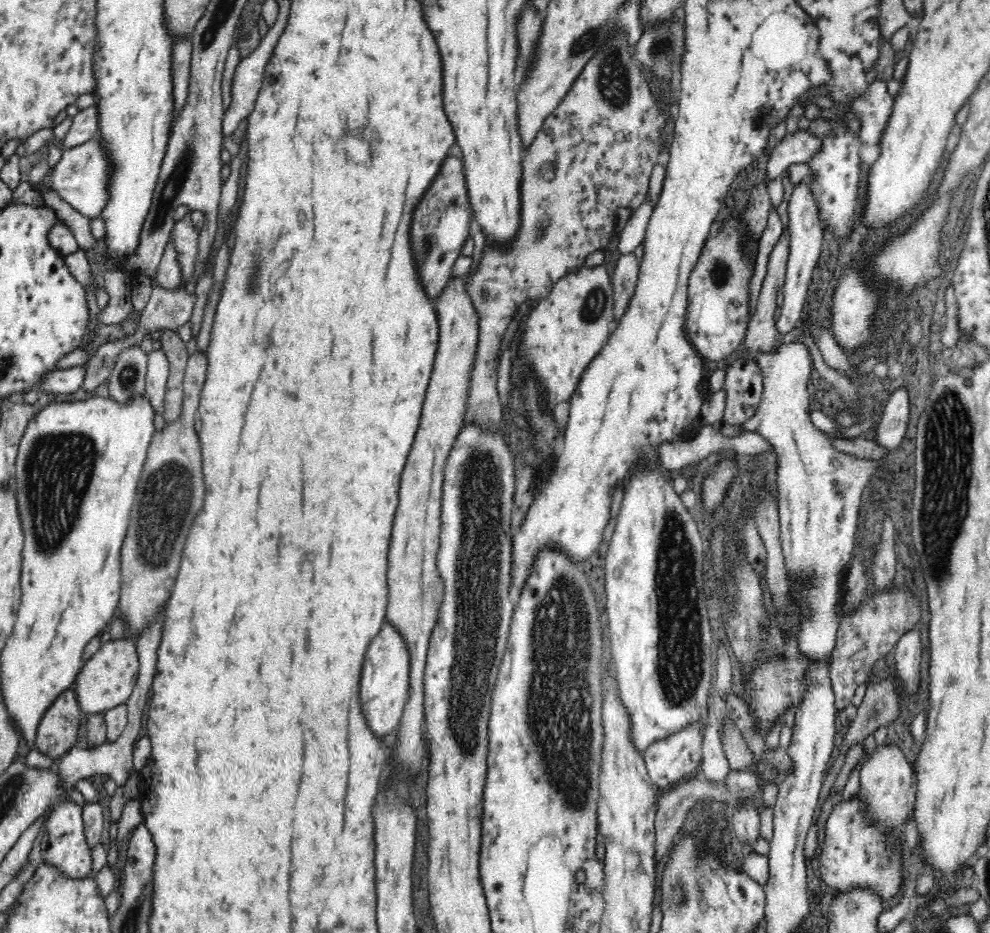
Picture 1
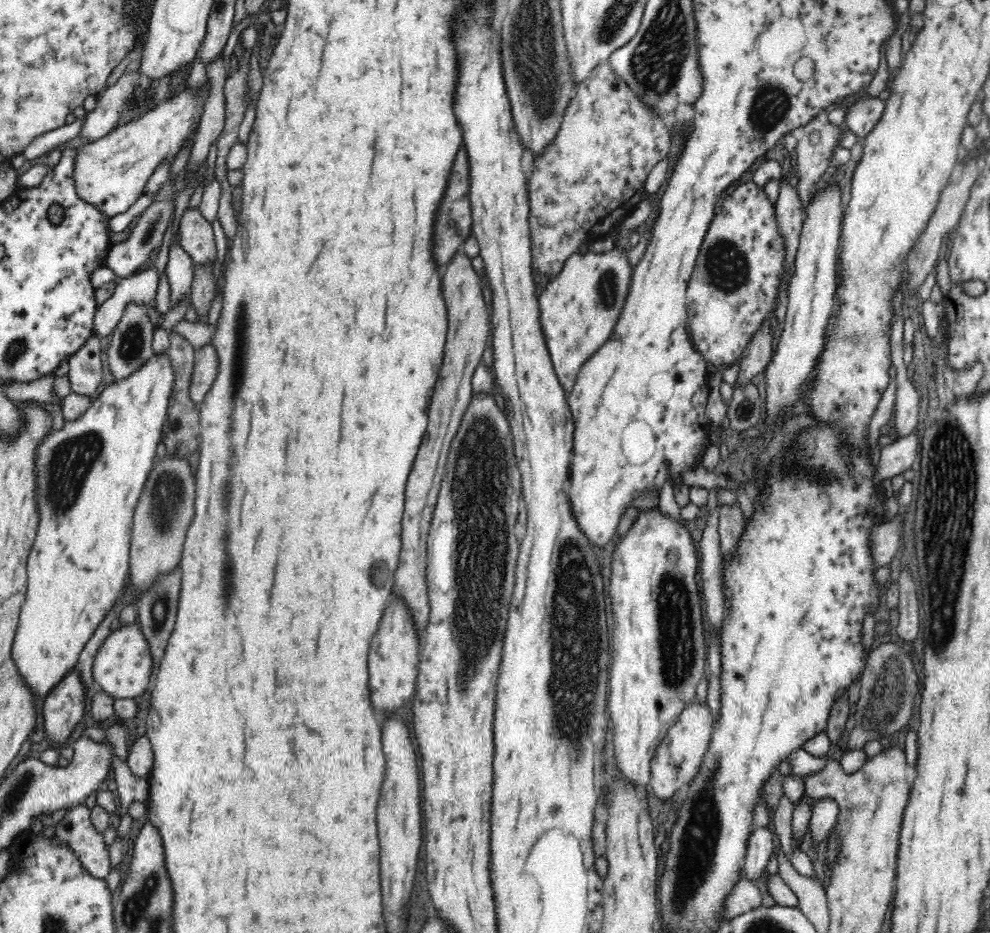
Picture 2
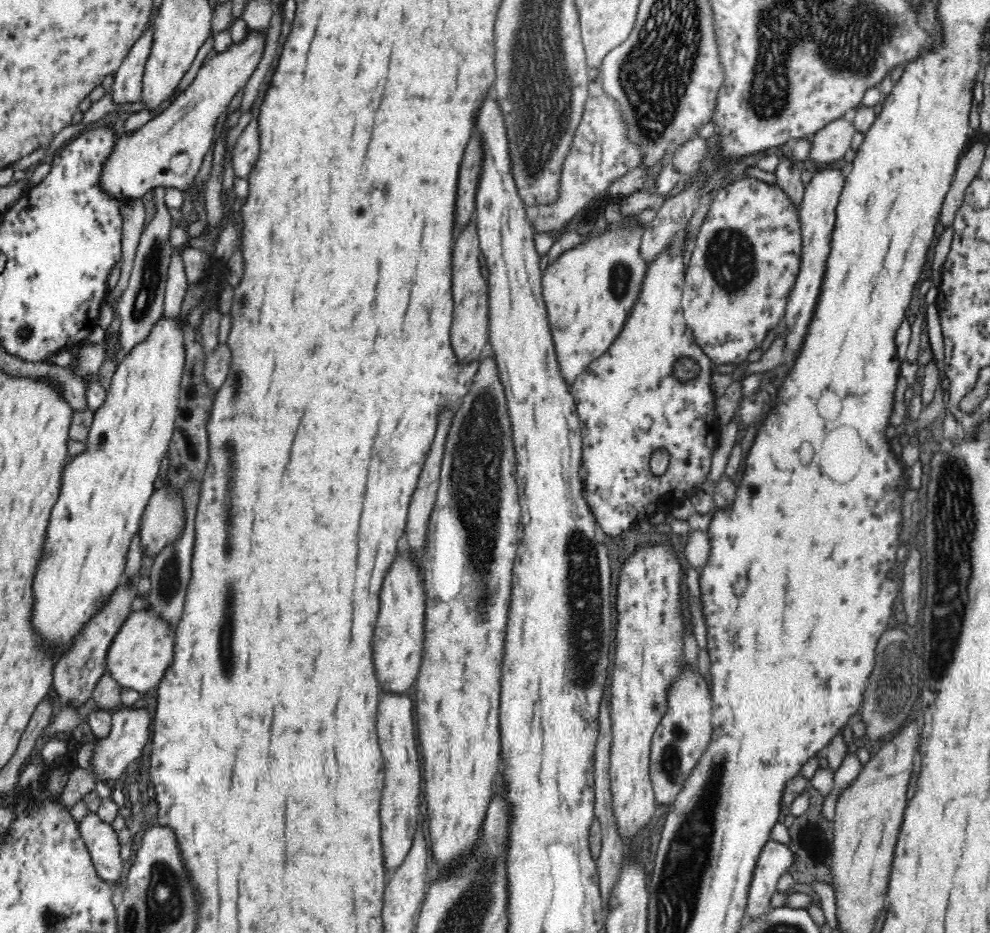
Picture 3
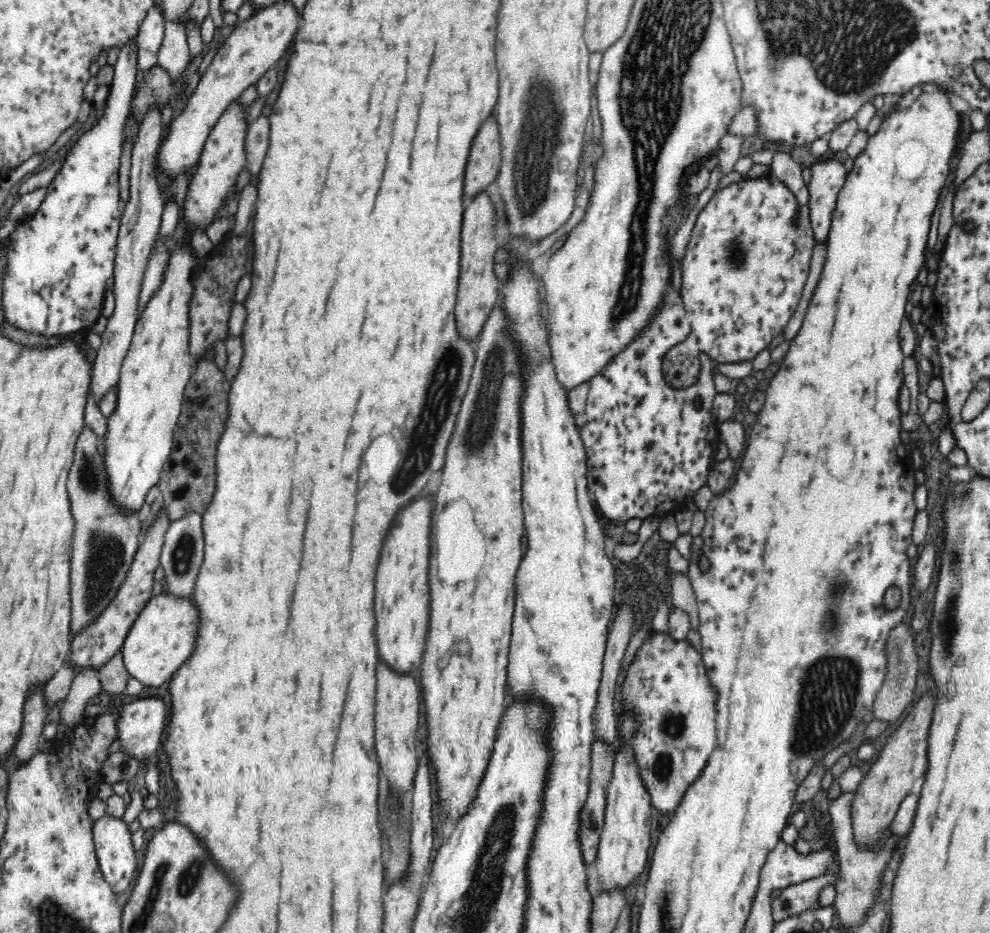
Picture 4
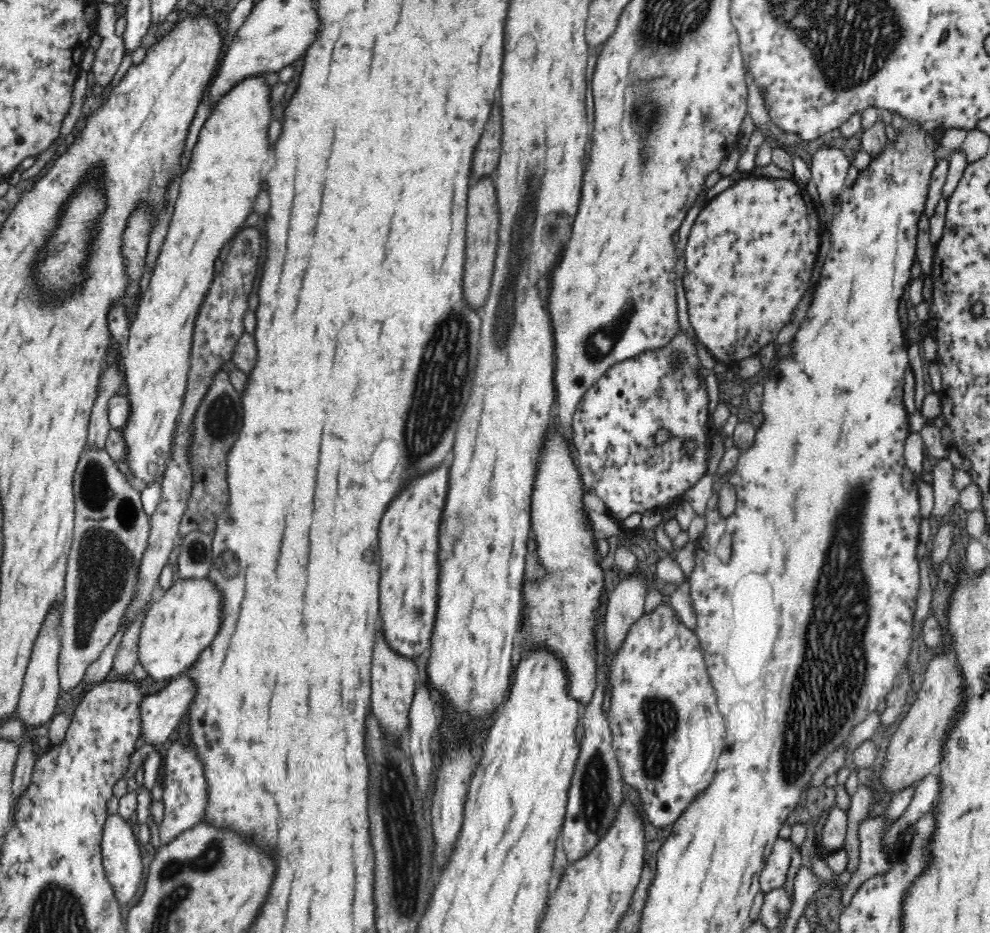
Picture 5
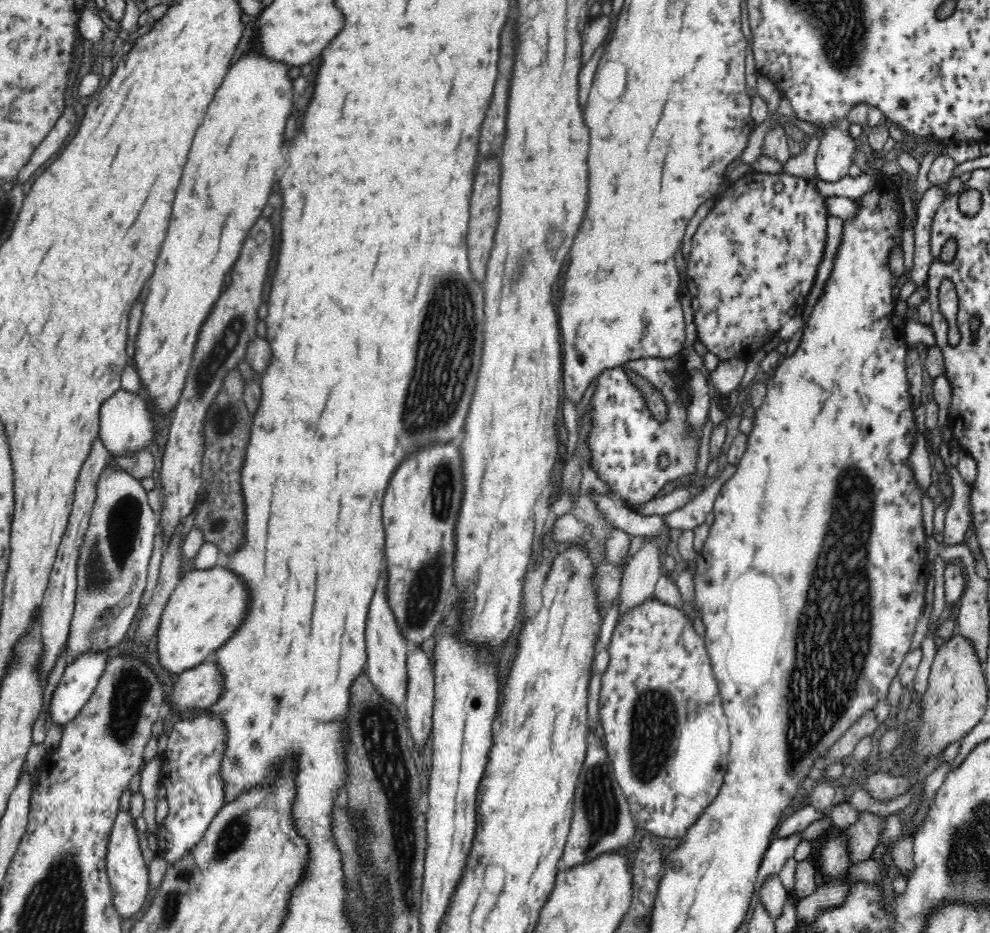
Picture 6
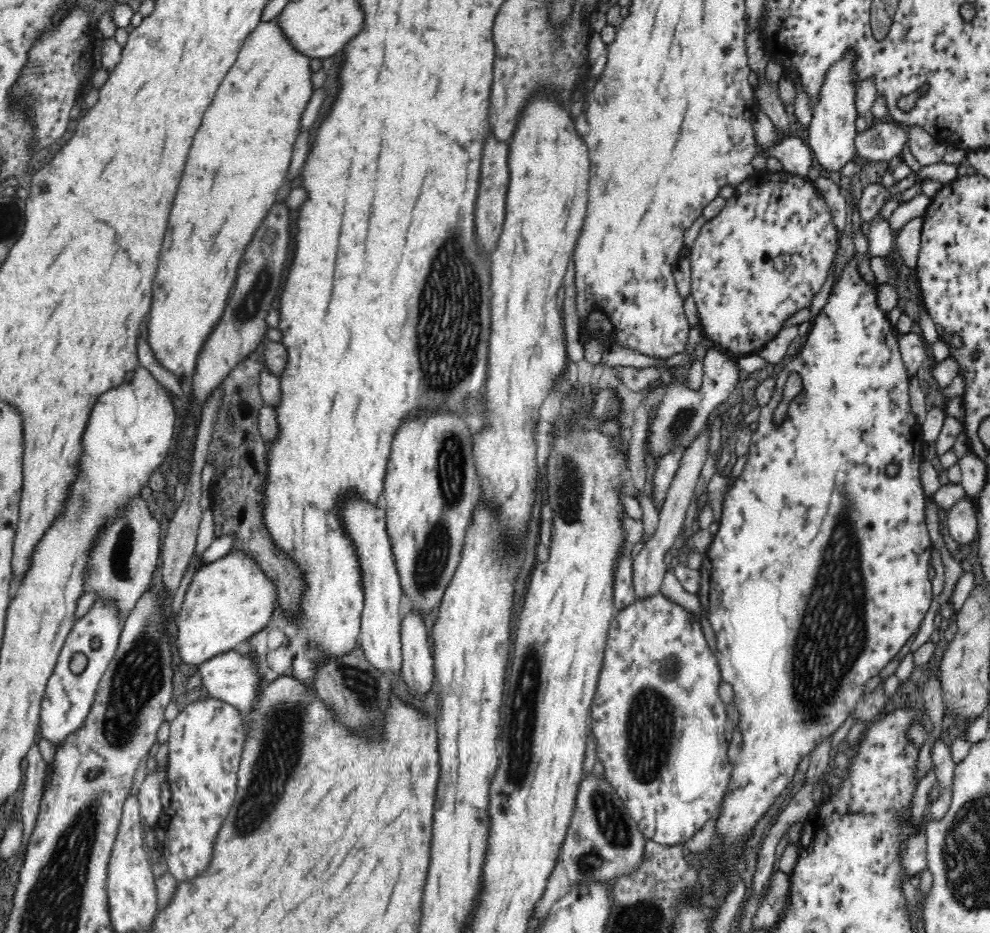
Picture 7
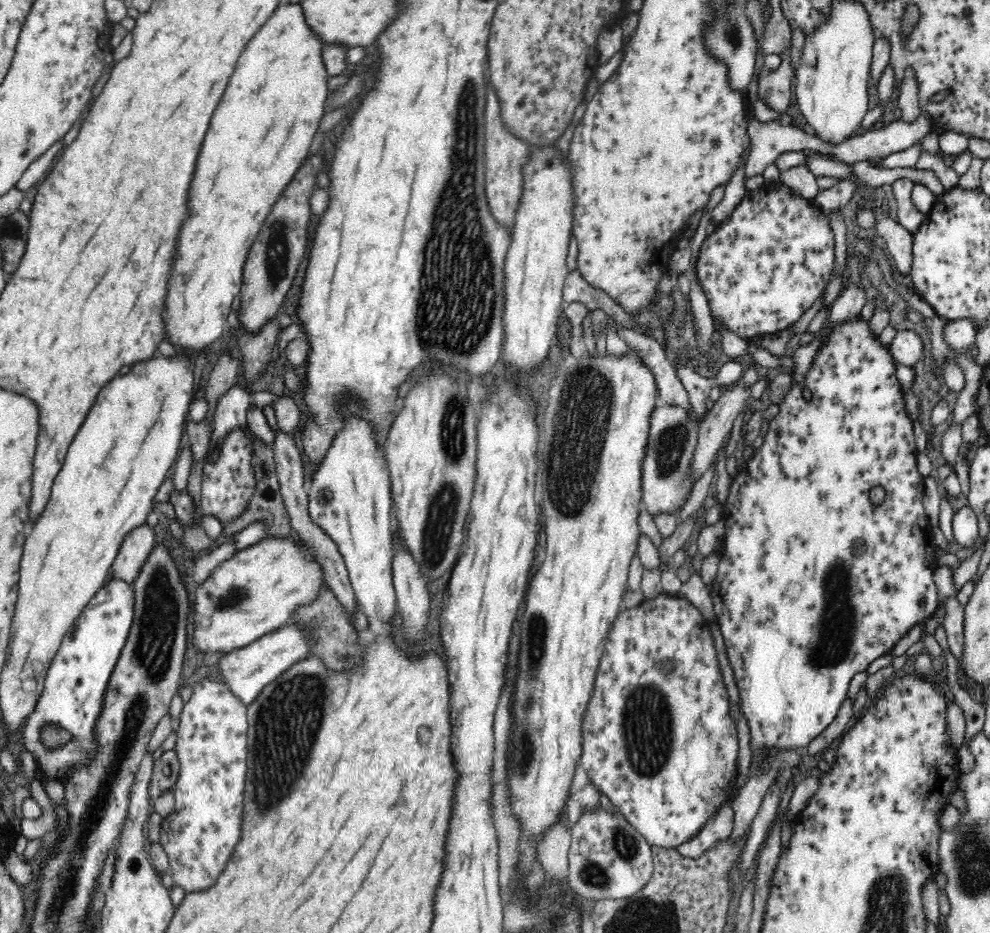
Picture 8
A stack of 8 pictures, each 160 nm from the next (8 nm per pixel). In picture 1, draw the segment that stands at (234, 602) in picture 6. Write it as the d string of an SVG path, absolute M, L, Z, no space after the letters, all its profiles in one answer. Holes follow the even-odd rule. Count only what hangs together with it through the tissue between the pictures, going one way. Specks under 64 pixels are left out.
M127 637L110 640L100 650L84 661L72 686L76 701L85 716L104 713L130 698L138 676L138 655L136 645Z

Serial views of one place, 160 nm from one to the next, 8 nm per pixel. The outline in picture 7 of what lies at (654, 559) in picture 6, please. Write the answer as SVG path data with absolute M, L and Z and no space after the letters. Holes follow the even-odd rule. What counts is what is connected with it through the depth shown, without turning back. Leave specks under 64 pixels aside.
M710 427L704 430L698 439L693 441L691 445L686 448L682 455L680 466L672 479L672 484L667 490L663 507L659 511L659 522L652 536L647 538L642 549L633 556L633 582L634 595L638 599L645 599L652 595L660 593L660 584L664 579L668 566L664 563L664 556L668 551L674 551L676 548L676 541L680 534L680 530L684 527L684 514L688 510L690 498L694 496L695 487L699 480L700 472L706 456L708 456L708 448L710 441Z

